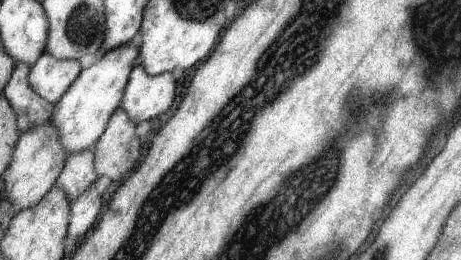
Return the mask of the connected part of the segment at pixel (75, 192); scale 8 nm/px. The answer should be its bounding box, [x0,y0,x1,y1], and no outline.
[56,146,98,200]

